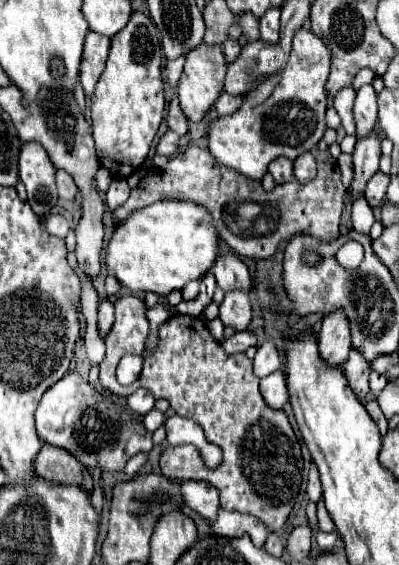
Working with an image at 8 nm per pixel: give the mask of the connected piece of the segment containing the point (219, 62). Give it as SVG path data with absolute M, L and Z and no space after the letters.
M201 44L187 54L183 74L181 74L181 80L179 80L179 86L177 86L177 96L179 96L181 110L189 120L199 122L207 114L207 110L211 108L211 104L217 100L217 96L223 90L225 70L227 70L227 60L225 60L221 46L217 46L217 44L215 46Z

